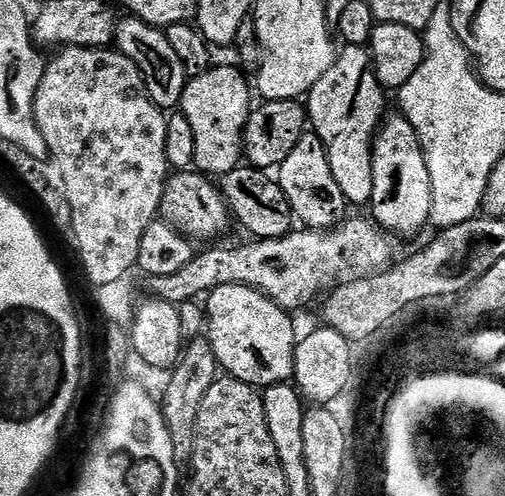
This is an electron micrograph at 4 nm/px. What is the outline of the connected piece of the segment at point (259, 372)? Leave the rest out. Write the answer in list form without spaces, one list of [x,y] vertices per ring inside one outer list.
[[[248,284],[219,286],[208,293],[208,300],[207,344],[213,350],[214,361],[222,364],[232,379],[252,384],[258,390],[293,380],[299,332],[293,329],[294,317],[290,313]]]

